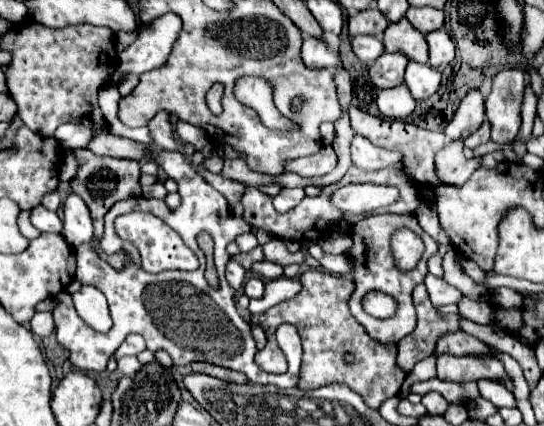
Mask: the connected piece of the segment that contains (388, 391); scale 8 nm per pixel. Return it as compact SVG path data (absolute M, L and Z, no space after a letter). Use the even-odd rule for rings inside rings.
M310 269L300 277L300 281L304 287L296 297L268 309L262 315L252 315L250 323L260 325L268 335L272 335L282 323L292 323L298 329L304 345L302 377L298 387L302 387L304 391L340 381L362 395L368 407L380 409L386 399L400 393L402 381L406 377L406 373L396 365L396 345L382 345L370 339L370 335L366 335L366 329L350 315L348 299L354 291L354 281L350 277ZM346 351L354 355L354 363L350 367L342 361L342 355Z

